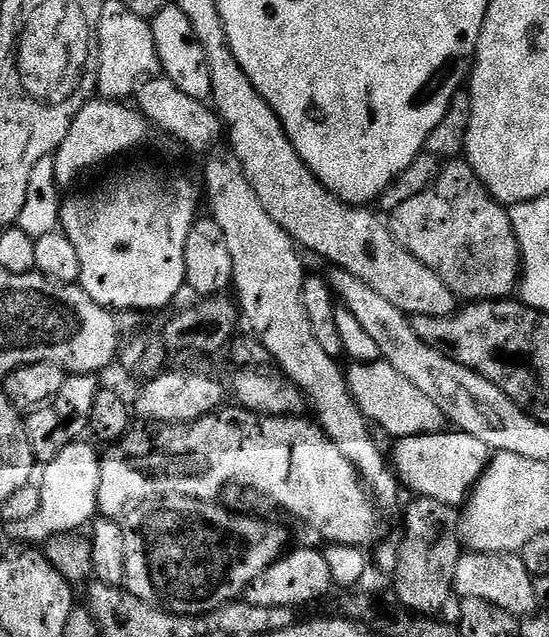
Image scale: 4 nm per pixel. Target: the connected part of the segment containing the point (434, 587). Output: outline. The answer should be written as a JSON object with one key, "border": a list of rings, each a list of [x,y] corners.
{"border":[[[422,497],[410,501],[412,503],[403,515],[404,535],[399,543],[397,569],[393,572],[394,598],[408,611],[416,611],[418,615],[435,615],[453,599],[453,573],[457,573],[457,561],[461,554],[461,515],[456,508],[441,501]]]}

